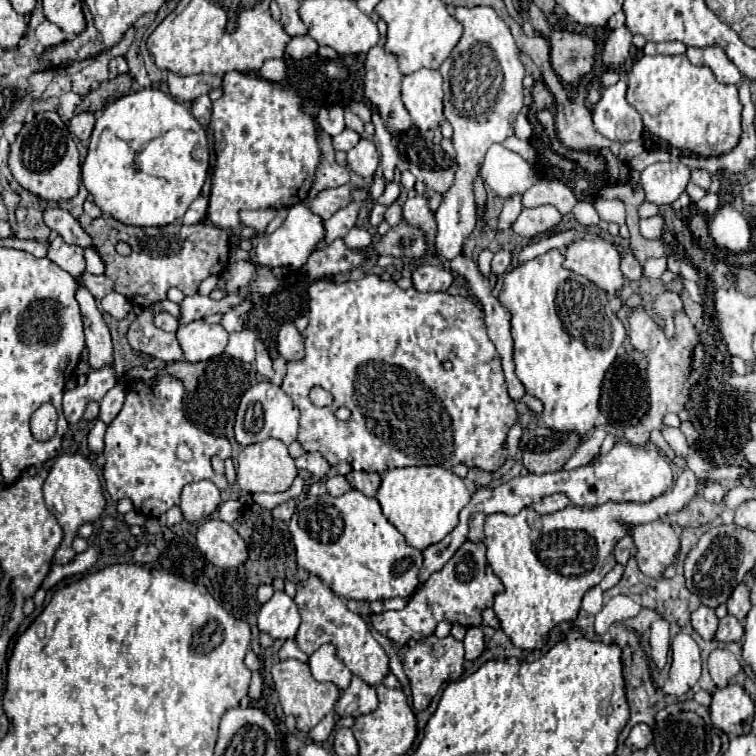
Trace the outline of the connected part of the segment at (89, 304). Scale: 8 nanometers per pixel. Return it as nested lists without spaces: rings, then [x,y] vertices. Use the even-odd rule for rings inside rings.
[[[80,287],[76,293],[76,299],[84,313],[84,331],[86,331],[86,349],[88,349],[88,365],[90,369],[102,369],[106,365],[114,363],[112,355],[112,339],[110,331],[106,327],[106,321],[96,307],[94,297],[88,289]]]

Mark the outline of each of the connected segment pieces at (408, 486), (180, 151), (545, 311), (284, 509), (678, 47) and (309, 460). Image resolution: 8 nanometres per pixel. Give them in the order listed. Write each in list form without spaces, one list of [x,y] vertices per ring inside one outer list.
[[[422,465],[386,471],[382,475],[382,485],[376,493],[376,499],[382,505],[386,519],[406,537],[408,545],[426,549],[428,545],[442,541],[458,525],[458,513],[468,505],[470,495],[464,481],[450,469],[438,465]]]
[[[160,89],[120,97],[96,119],[82,181],[102,213],[120,223],[150,227],[184,217],[208,175],[208,141],[186,105]]]
[[[550,249],[548,253],[536,259],[512,267],[504,277],[504,285],[498,299],[510,311],[516,375],[526,387],[526,391],[544,403],[540,419],[550,429],[576,431],[580,435],[588,435],[598,417],[602,379],[612,361],[616,359],[618,347],[626,339],[626,329],[620,323],[620,319],[612,313],[608,305],[608,295],[588,279],[580,277],[578,273],[564,269],[562,261],[564,255],[558,249]]]
[[[292,499],[292,501],[288,501],[288,503],[284,503],[284,505],[278,505],[276,509],[272,509],[272,515],[274,515],[274,519],[290,521],[290,517],[292,517],[292,513],[294,513],[294,507],[296,507],[296,501]]]
[[[672,41],[672,43],[656,43],[654,45],[654,53],[662,53],[662,55],[682,55],[686,51],[684,43]]]
[[[302,451],[302,455],[295,460],[295,464],[298,469],[310,471],[318,479],[324,479],[326,473],[328,473],[328,469],[330,469],[328,461],[320,453],[316,453],[316,451],[312,451],[312,453]]]

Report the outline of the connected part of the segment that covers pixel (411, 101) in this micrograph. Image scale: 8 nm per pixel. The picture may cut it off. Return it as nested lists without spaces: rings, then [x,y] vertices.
[[[420,69],[402,79],[402,101],[420,131],[436,129],[444,121],[442,75],[434,69]]]

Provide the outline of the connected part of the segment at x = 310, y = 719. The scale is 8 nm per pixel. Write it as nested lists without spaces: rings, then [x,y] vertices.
[[[296,659],[280,661],[278,665],[274,665],[272,679],[274,679],[276,691],[280,695],[280,705],[284,707],[284,713],[296,717],[296,727],[302,733],[308,733],[318,721],[322,721],[334,709],[334,705],[340,697],[340,689],[334,683],[318,683],[312,677],[310,667],[302,661],[296,661]]]

